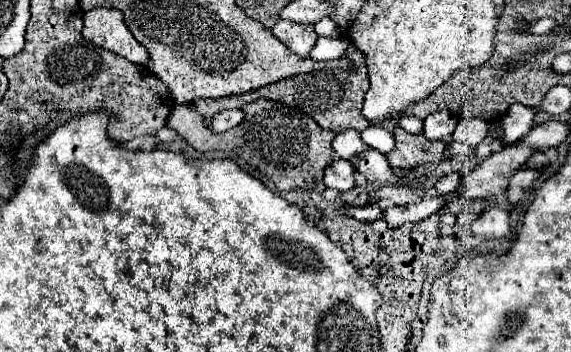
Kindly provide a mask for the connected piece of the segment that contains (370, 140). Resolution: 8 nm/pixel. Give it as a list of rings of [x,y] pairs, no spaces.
[[[370,125],[362,131],[362,141],[372,147],[378,149],[380,153],[390,153],[394,147],[394,137],[386,127],[378,127],[378,125]]]

